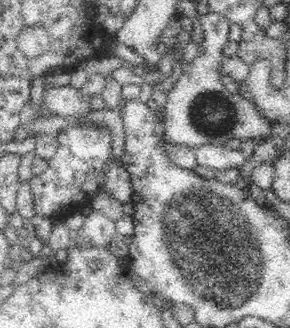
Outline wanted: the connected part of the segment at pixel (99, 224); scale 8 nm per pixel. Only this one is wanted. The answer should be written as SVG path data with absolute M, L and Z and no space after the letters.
M94 210L84 221L84 227L73 233L74 245L80 246L107 246L116 232L117 223L106 218L100 211Z

